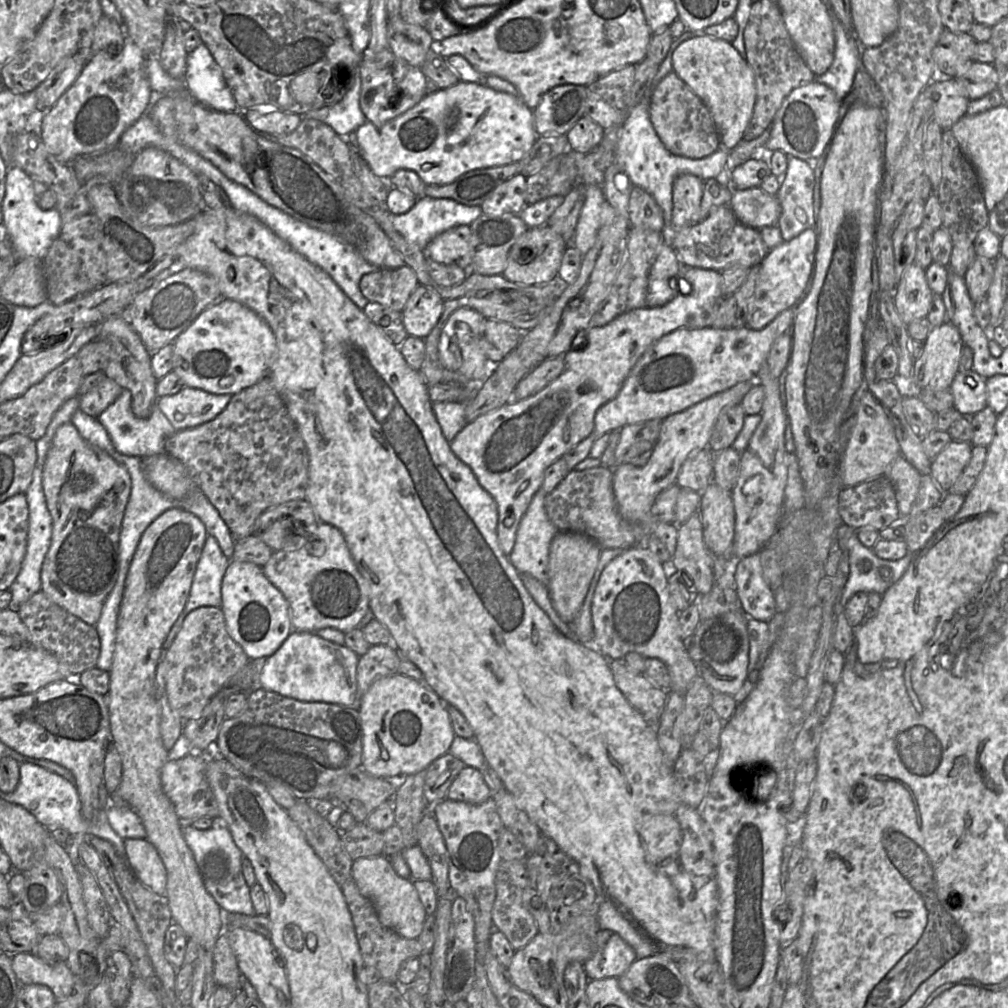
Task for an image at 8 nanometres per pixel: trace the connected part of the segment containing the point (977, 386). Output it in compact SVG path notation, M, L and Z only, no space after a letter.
M973 370L958 372L950 386L953 407L963 416L971 417L987 406L986 378Z

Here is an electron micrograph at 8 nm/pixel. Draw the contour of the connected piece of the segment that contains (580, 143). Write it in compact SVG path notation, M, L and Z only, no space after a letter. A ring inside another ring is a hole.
M581 117L565 134L569 150L581 154L594 150L603 136L604 129L588 117Z

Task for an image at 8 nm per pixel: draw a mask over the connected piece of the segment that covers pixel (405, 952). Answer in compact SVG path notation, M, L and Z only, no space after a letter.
M352 877L341 886L341 891L353 921L364 966L376 968L381 976L380 980L397 983L397 974L402 963L410 958L418 958L423 953L418 940L406 939L383 926L373 904L361 895Z

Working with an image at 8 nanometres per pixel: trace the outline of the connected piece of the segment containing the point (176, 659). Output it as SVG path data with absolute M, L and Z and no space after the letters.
M199 607L188 613L164 657L167 700L184 720L200 717L219 689L251 661L229 635L220 607Z

